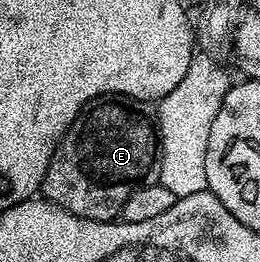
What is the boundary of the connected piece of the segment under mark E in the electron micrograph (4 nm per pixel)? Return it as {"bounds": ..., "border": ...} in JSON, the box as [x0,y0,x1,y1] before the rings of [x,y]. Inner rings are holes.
{"bounds":[42,94,163,221],"border":[[[118,94],[98,96],[80,110],[61,138],[43,179],[42,199],[50,200],[52,204],[86,220],[114,221],[122,213],[129,194],[133,194],[144,184],[159,183],[162,157],[163,146],[159,142],[157,108],[154,103],[132,100],[130,96]]]}

